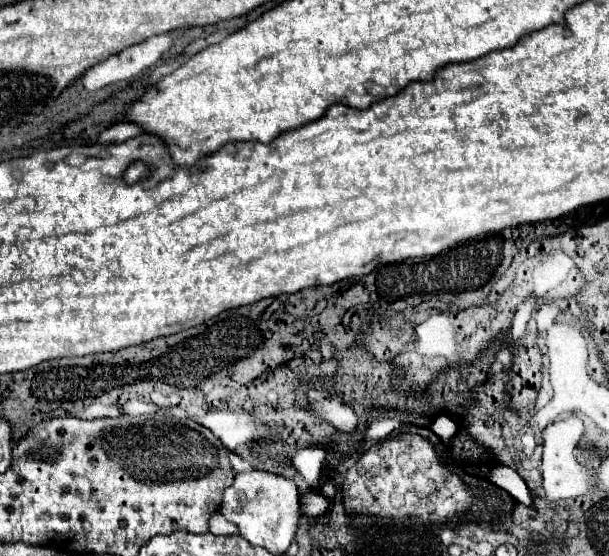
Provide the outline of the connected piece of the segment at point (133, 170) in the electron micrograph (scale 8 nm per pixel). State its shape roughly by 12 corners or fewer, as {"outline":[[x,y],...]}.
{"outline":[[139,161],[125,171],[125,181],[135,183],[145,177],[145,165]]}

